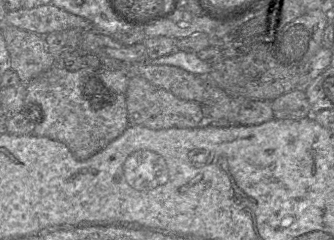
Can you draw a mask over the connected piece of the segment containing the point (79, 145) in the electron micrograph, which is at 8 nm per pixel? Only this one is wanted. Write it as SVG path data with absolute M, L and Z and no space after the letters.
M55 64L28 83L23 83L26 107L36 106L41 110L41 120L35 125L32 134L63 143L80 160L88 159L101 151L128 127L124 95L107 91L99 79L98 69L100 68L84 66L78 70L69 71Z

